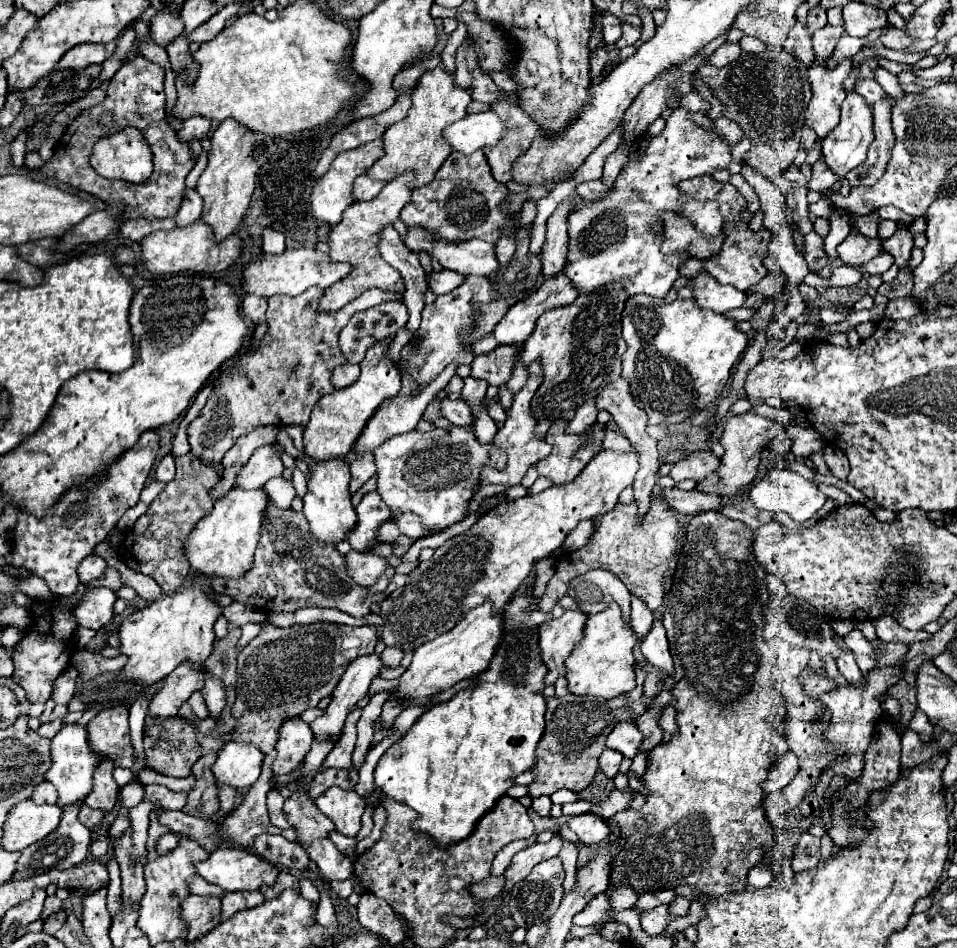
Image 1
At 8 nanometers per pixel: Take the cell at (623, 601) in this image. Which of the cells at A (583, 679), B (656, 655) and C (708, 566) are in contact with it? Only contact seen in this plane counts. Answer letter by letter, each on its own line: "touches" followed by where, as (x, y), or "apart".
A: touches (610, 605)
B: apart
C: apart

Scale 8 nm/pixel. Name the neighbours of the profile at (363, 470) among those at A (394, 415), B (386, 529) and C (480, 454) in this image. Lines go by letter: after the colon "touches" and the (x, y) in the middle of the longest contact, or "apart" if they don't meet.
A: touches (364, 452)
B: apart
C: touches (375, 462)

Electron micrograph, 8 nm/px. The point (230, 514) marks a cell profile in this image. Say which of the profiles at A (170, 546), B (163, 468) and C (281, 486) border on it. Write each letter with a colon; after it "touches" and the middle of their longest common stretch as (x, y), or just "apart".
A: touches (187, 536)
B: apart
C: touches (265, 493)

